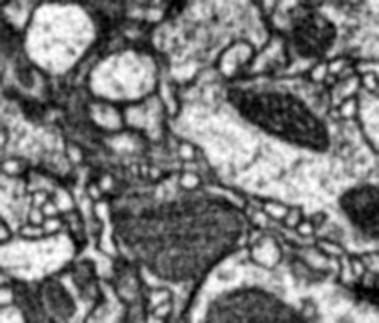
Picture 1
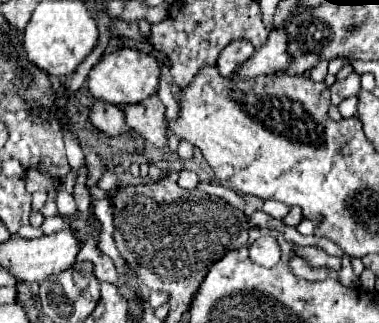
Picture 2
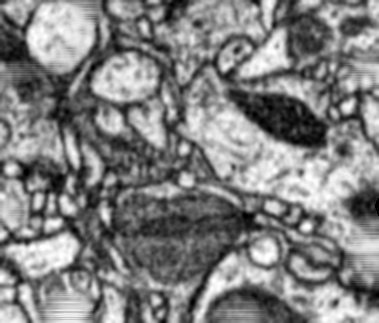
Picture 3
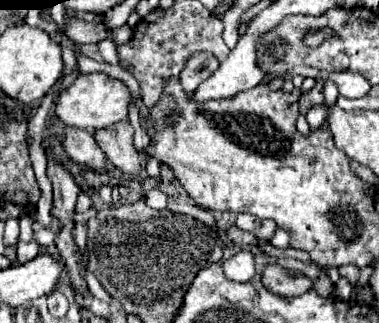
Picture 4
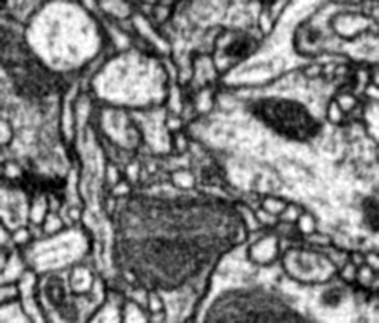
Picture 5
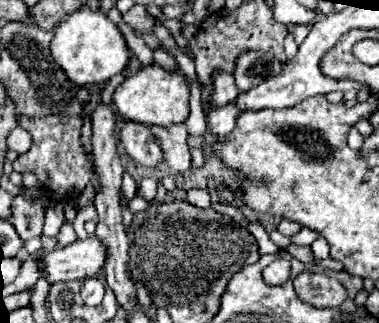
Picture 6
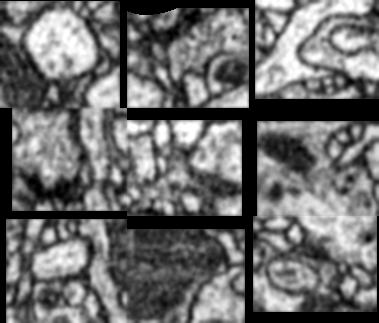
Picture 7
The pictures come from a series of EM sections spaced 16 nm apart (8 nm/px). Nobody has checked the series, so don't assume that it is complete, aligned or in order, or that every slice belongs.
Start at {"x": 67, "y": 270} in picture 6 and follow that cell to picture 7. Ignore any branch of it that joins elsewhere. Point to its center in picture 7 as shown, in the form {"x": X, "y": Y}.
{"x": 66, "y": 260}

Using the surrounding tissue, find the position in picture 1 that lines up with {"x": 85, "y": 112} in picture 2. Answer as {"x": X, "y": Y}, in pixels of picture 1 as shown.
{"x": 85, "y": 112}

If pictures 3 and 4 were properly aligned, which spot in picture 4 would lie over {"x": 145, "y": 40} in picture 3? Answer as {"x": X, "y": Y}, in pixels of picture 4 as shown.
{"x": 110, "y": 63}

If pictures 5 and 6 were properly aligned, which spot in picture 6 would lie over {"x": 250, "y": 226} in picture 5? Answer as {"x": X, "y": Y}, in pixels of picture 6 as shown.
{"x": 264, "y": 248}

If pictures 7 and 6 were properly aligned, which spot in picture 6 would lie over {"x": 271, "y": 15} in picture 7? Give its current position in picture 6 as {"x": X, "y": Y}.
{"x": 292, "y": 27}

